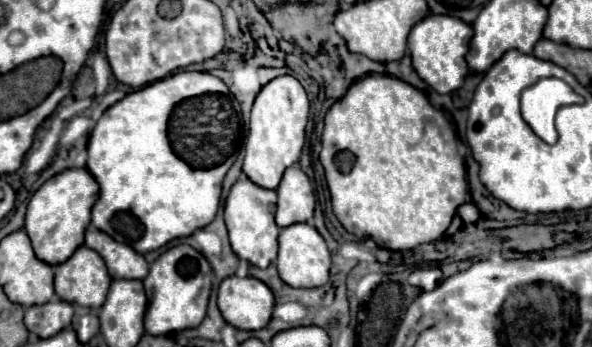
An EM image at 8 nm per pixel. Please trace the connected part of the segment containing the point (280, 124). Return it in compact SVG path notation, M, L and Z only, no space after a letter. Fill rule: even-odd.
M290 75L276 77L262 87L252 107L250 129L246 139L246 157L242 167L252 183L264 189L276 189L284 171L290 165L298 163L300 151L304 147L308 109L310 109L310 103L304 87Z

